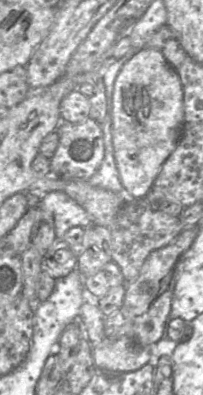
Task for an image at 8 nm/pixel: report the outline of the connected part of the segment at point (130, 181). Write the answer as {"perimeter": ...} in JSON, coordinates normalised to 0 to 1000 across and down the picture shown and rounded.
{"perimeter":[[[704,122],[586,180],[552,241],[552,367],[596,466],[631,501],[704,501],[793,420],[867,375],[906,301],[901,223],[803,137]]]}

